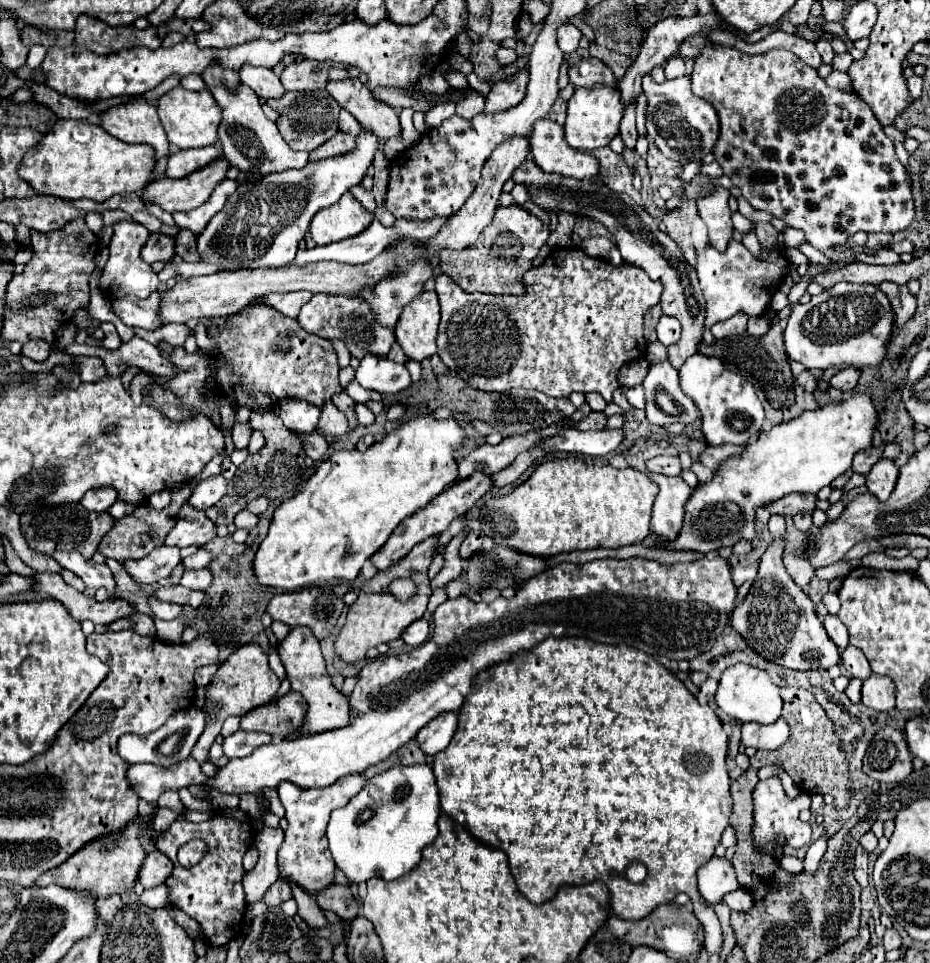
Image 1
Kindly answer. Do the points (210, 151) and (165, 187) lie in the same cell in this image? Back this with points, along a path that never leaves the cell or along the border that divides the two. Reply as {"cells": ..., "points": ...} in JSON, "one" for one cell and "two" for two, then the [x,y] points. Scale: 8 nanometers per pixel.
{"cells":"two","points":[[166,177],[178,179],[189,176],[192,172],[198,171],[200,168],[213,163],[214,160],[223,157]]}

